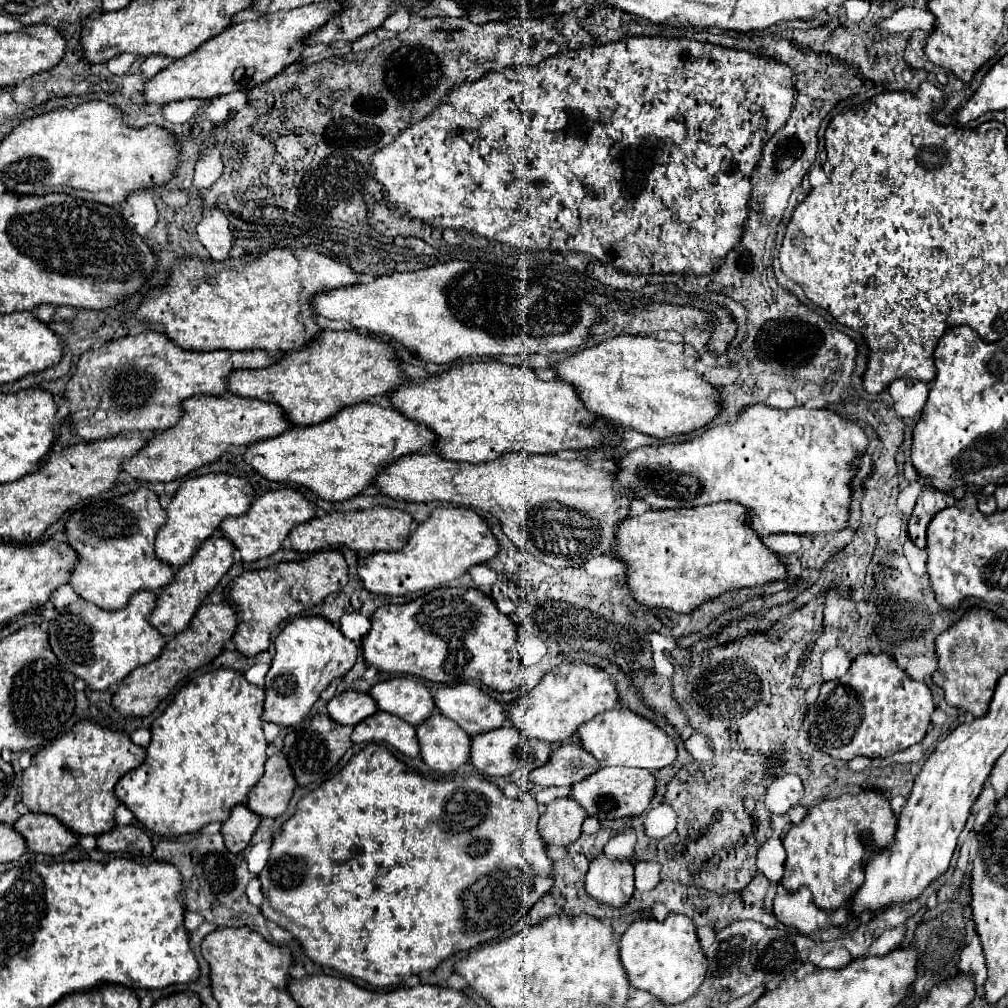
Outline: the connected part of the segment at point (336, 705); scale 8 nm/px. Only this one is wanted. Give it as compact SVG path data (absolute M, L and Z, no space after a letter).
M347 690L339 696L335 696L333 700L329 700L327 704L327 712L329 716L343 724L343 726L355 726L359 724L361 720L365 720L367 716L375 714L379 708L375 704L375 700L369 696L369 694L363 694L363 692L353 692L353 690Z

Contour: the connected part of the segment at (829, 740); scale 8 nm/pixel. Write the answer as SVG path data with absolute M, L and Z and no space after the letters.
M867 654L867 656L857 656L847 674L821 684L821 694L817 702L809 708L807 718L811 724L811 740L815 746L841 760L853 760L857 756L867 756L867 758L887 758L893 756L895 752L901 752L917 742L927 732L927 726L931 722L931 714L935 712L935 702L933 702L933 692L925 682L911 680L903 670L897 668L895 660L887 654Z

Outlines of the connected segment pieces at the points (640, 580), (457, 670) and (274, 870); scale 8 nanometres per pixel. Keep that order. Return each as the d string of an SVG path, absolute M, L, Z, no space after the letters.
M735 502L627 516L615 530L611 554L625 566L625 584L639 604L683 614L727 590L761 586L785 576L783 562L745 526L745 508Z
M435 588L427 594L407 602L407 604L387 604L375 610L371 616L371 630L363 638L363 658L369 666L389 674L409 674L419 676L431 682L441 684L459 684L481 680L497 692L511 692L523 684L523 668L519 652L515 650L517 642L517 622L501 614L497 606L477 588Z
M367 744L361 752L357 752L349 760L349 764L339 774L323 782L307 796L303 796L297 802L295 814L283 824L283 832L273 840L271 856L259 874L261 892L263 892L261 912L267 920L275 922L277 926L289 930L295 938L299 938L305 948L305 954L315 964L335 968L337 972L351 978L361 978L363 982L377 988L395 986L405 976L421 974L425 970L435 970L451 954L471 950L487 940L497 938L497 934L519 922L529 912L529 908L545 892L549 892L553 870L545 854L545 844L537 832L537 820L539 820L539 808L533 796L511 800L495 784L483 778L429 780L417 772L401 770L401 760L397 760L381 744Z

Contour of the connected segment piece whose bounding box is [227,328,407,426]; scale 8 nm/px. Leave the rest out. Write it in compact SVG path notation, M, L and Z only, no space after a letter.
M325 328L315 338L311 338L311 342L307 342L307 346L303 346L299 350L285 352L281 356L281 360L275 360L269 368L231 372L227 376L227 390L235 396L241 396L241 398L255 398L255 400L263 400L263 402L273 402L273 404L281 406L281 410L285 412L285 416L291 424L309 426L309 424L323 422L325 418L331 418L333 414L337 414L345 406L369 402L371 396L383 396L403 382L407 382L407 376L399 370L397 356L383 340L367 336L367 334L359 334L355 330L337 332L337 330Z

